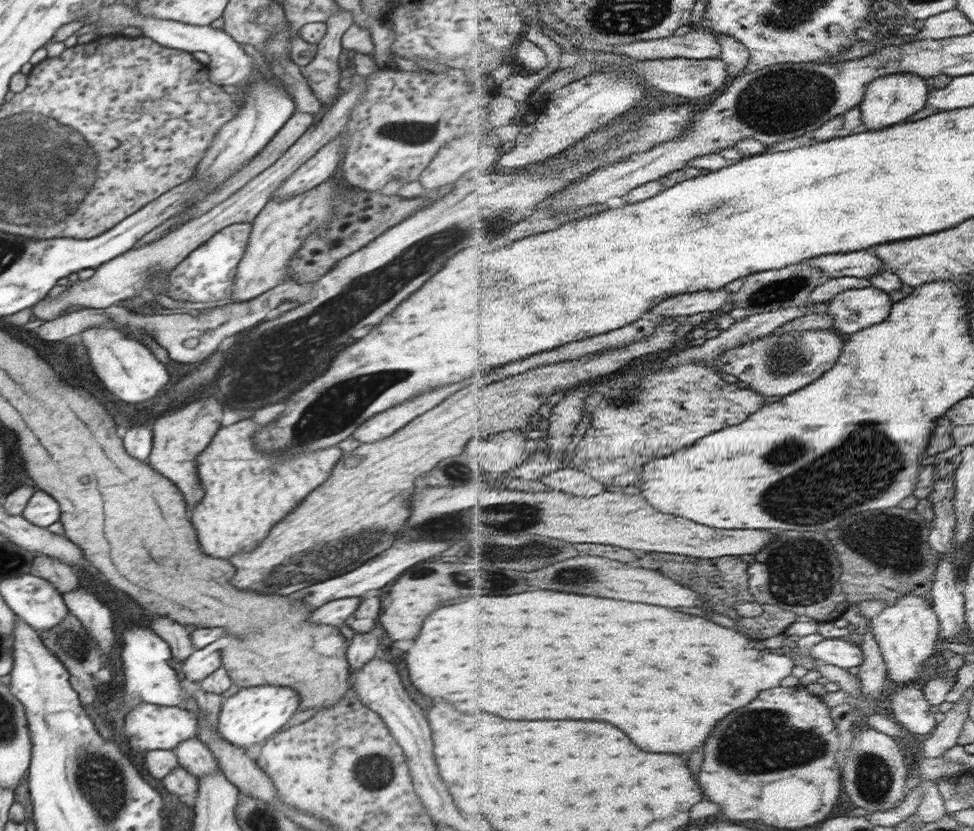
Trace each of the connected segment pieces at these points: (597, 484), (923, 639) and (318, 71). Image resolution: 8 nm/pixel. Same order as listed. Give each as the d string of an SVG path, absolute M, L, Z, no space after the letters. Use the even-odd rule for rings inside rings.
M574 466L554 470L539 480L543 484L542 490L558 488L560 491L582 497L598 496L609 489L601 480Z
M902 595L897 598L899 601L873 618L872 624L889 666L890 678L908 686L920 679L920 672L926 667L926 661L934 654L940 632L938 626L942 625L938 624L939 617L932 601L916 595Z
M338 6L338 10L325 22L327 31L318 44L316 56L308 65L301 67L301 73L316 98L327 107L342 93L338 82L344 69L345 52L340 39L353 24L352 12Z

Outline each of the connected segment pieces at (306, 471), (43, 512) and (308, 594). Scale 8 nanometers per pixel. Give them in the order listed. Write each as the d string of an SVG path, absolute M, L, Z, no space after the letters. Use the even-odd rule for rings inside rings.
M252 419L221 427L206 450L196 458L197 475L204 496L189 514L192 514L192 524L198 530L198 540L204 552L210 556L228 558L238 552L255 549L276 522L280 522L306 494L310 494L330 476L332 468L343 456L338 445L292 456L262 454L254 444L254 436L260 428L262 426L252 422ZM258 460L266 460L270 468L254 472L250 464Z
M36 491L30 497L21 515L31 524L47 528L60 521L61 510L53 496L44 491Z
M426 538L426 540L416 540L416 542L396 542L392 548L388 548L388 552L382 552L380 556L368 560L366 564L362 564L360 568L348 572L348 574L342 573L336 577L332 577L325 581L319 581L316 584L302 588L297 592L289 594L287 597L291 600L301 600L306 604L306 609L317 609L324 606L331 600L338 600L339 598L348 598L350 596L362 596L362 594L369 593L370 590L378 590L382 586L386 586L388 582L392 582L394 578L398 578L406 568L422 562L422 560L428 560L428 558L434 558L438 552L442 554L451 545L451 540L432 540Z

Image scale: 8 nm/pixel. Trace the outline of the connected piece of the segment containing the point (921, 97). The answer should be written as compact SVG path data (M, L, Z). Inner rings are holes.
M897 72L888 76L881 76L867 88L867 95L860 108L863 113L863 122L872 131L878 131L912 118L916 112L922 110L926 104L928 87L925 78L920 78L913 72Z

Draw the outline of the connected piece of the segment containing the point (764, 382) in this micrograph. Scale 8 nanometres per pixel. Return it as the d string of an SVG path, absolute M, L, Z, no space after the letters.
M835 327L783 335L770 334L725 352L715 367L749 383L751 389L766 394L766 397L780 394L784 398L814 384L832 370L839 363L847 341L848 336Z

